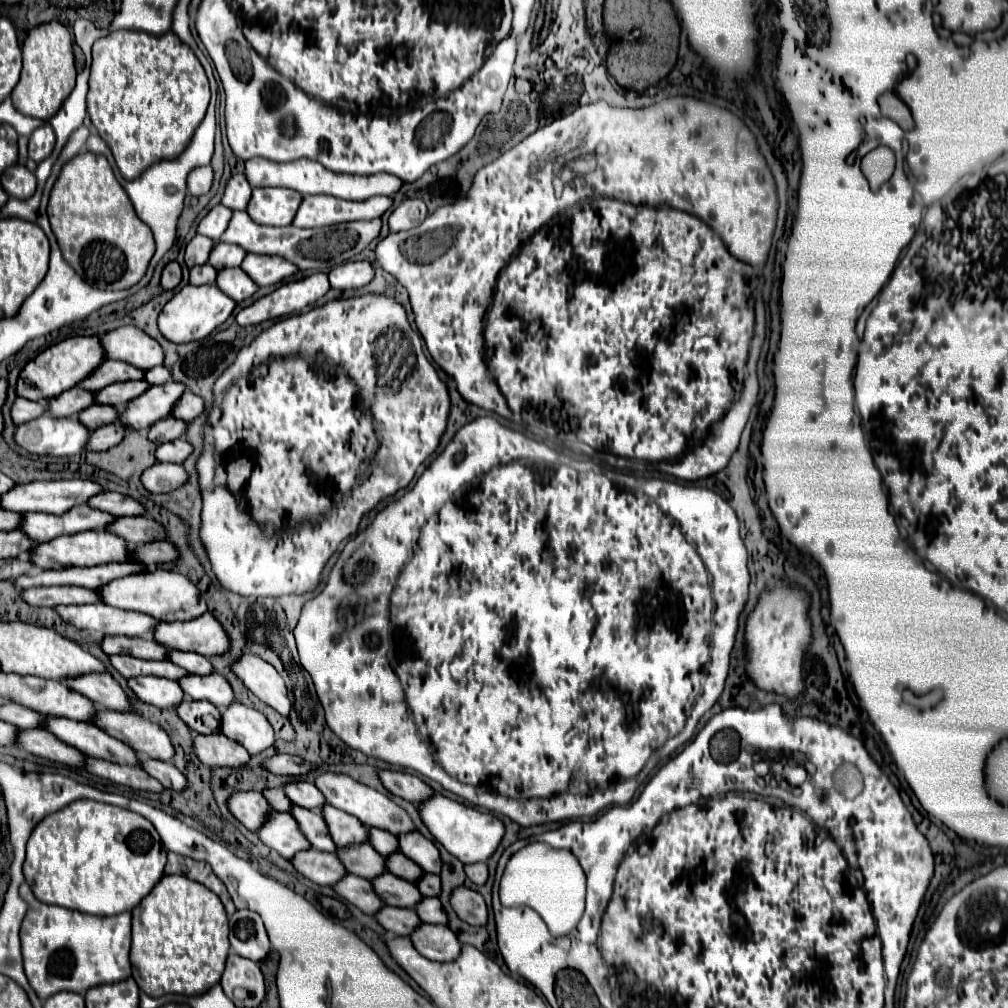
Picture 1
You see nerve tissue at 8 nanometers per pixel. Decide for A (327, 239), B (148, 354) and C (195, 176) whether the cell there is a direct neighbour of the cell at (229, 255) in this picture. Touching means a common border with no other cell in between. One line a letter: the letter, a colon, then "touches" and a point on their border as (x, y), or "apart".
A: touches (234, 244)
B: apart
C: apart

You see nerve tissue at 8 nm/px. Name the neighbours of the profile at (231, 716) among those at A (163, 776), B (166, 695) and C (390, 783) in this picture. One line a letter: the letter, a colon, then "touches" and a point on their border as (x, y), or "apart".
A: apart
B: apart
C: apart

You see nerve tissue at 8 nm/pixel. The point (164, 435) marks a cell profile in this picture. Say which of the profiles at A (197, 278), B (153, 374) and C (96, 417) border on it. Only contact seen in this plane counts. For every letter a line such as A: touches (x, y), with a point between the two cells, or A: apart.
A: apart
B: apart
C: apart

